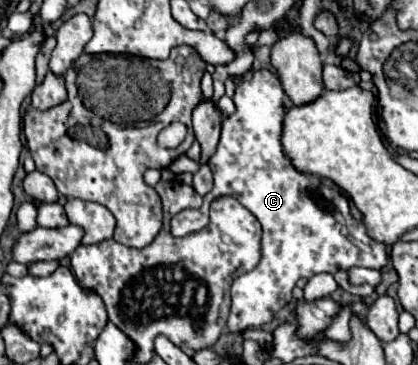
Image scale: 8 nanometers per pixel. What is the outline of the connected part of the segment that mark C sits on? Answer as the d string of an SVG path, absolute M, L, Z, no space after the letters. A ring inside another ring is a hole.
M267 69L255 71L249 81L237 87L233 103L237 111L229 119L223 119L221 141L207 163L213 171L215 185L211 193L205 195L203 207L209 207L209 201L219 195L231 195L239 199L239 203L247 207L263 227L259 265L237 277L231 285L233 303L227 329L231 333L239 333L249 327L269 323L273 313L293 299L291 291L299 277L309 279L317 273L335 275L339 269L347 271L351 267L381 269L387 265L387 247L365 233L363 221L351 217L349 201L345 201L341 193L333 193L323 187L319 177L299 173L283 155L279 137L287 109L283 105L283 87L279 77ZM339 213L343 215L349 233L369 245L369 251L357 249L341 235L341 227L335 217Z

